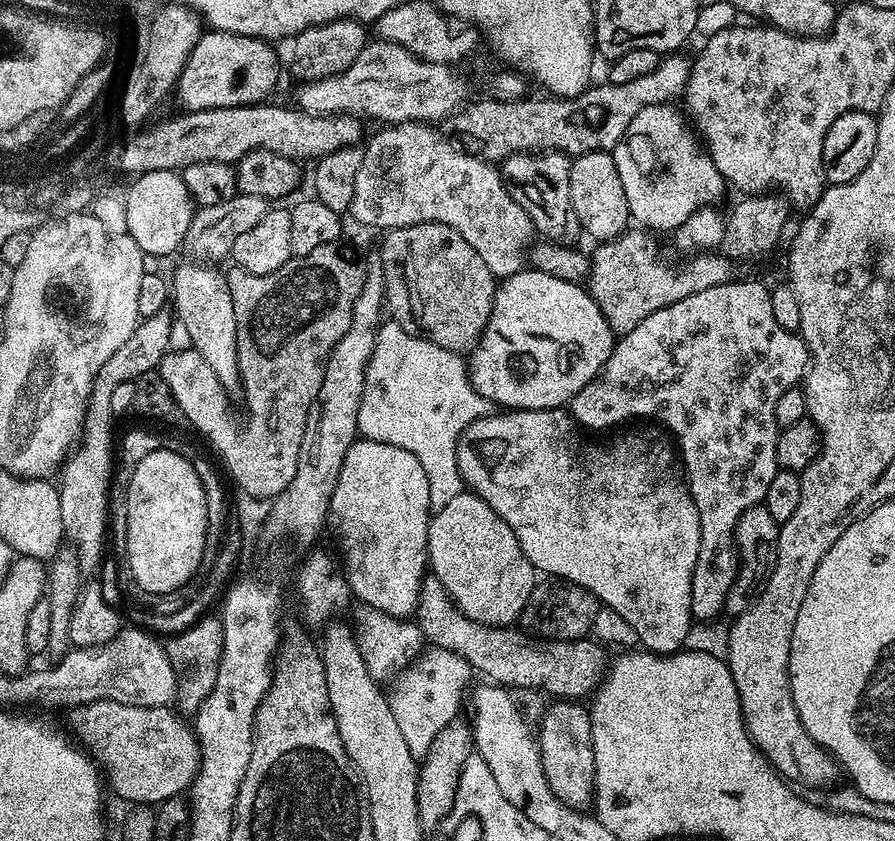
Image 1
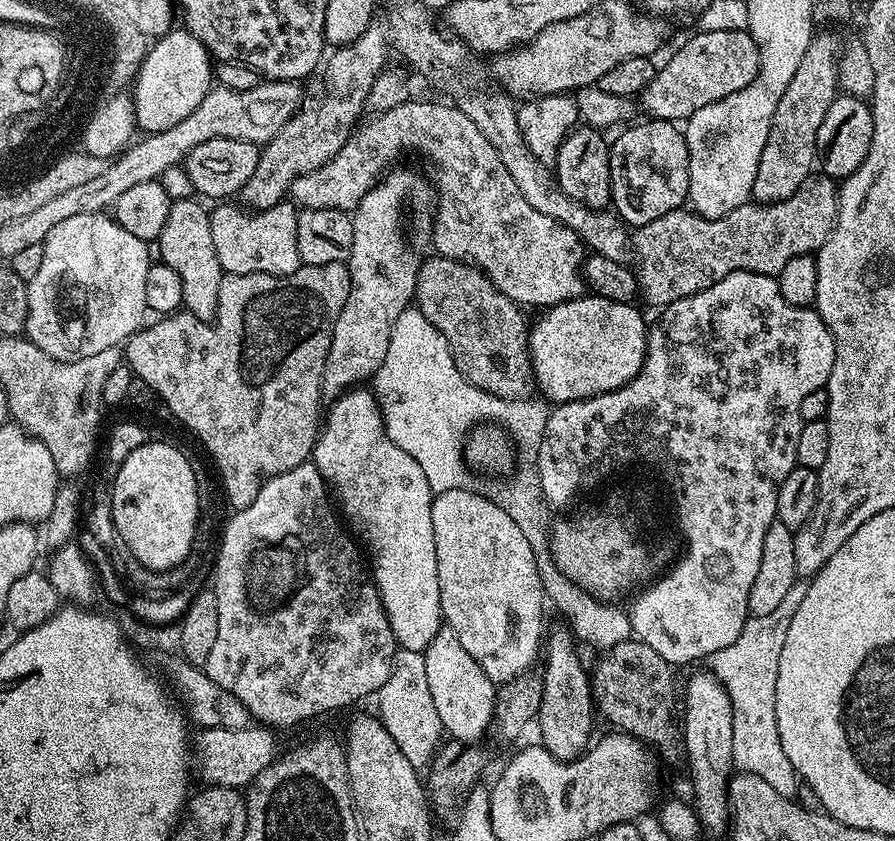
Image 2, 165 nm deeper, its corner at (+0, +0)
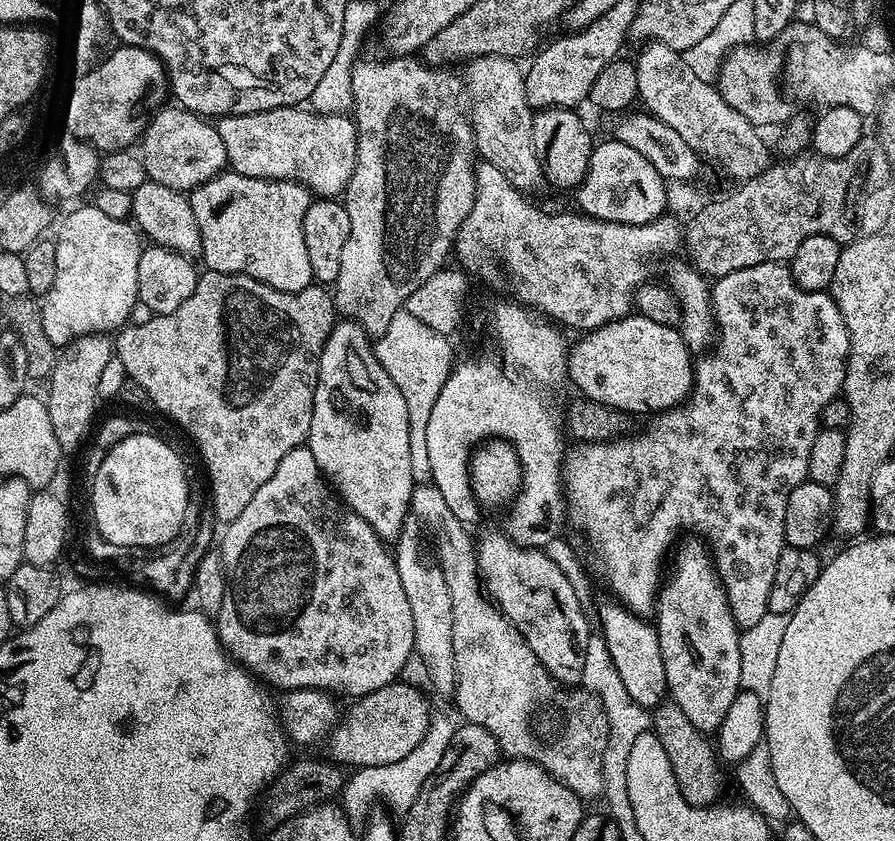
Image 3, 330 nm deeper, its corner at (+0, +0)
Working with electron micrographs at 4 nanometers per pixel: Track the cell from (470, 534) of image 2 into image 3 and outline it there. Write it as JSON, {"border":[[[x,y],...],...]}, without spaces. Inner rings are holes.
{"border":[[[430,482],[417,483],[412,489],[410,512],[415,519],[422,522],[423,527],[430,533],[431,539],[434,541],[434,551],[442,566],[442,574],[446,574],[446,586],[450,586],[450,606],[454,606],[454,662],[456,663],[454,701],[456,700],[457,710],[464,715],[463,719],[469,724],[477,724],[486,730],[490,730],[490,734],[494,734],[501,753],[505,757],[514,760],[528,760],[532,764],[537,764],[539,768],[546,769],[555,780],[562,782],[570,790],[574,790],[574,794],[579,796],[581,801],[589,802],[588,800],[594,799],[596,795],[601,795],[604,792],[604,755],[606,754],[606,742],[608,741],[608,719],[602,702],[597,700],[593,692],[587,691],[583,687],[559,684],[548,673],[546,666],[542,666],[542,662],[538,662],[538,658],[534,654],[534,650],[530,650],[526,638],[522,638],[522,634],[510,623],[507,616],[492,603],[487,591],[482,587],[480,569],[476,566],[476,546],[473,533],[468,533],[470,531],[469,525],[463,524],[458,518],[454,518],[450,506],[446,506],[442,494],[438,494],[438,486],[434,486]]]}

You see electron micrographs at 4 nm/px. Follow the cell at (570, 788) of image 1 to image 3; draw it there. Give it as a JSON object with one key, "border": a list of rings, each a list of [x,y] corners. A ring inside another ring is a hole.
{"border":[[[503,531],[484,532],[474,540],[476,546],[476,566],[480,569],[480,578],[491,601],[507,616],[508,620],[526,638],[530,650],[546,666],[546,670],[559,684],[576,686],[584,679],[586,670],[586,642],[590,635],[588,620],[584,617],[585,605],[574,594],[574,586],[570,586],[570,578],[558,570],[558,566],[547,551],[533,546],[523,548],[516,544]]]}

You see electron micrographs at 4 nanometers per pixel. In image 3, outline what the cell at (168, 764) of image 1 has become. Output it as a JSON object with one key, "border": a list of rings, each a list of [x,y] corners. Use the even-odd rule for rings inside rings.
{"border":[[[403,682],[382,686],[382,690],[361,696],[353,704],[356,705],[341,715],[326,737],[327,755],[341,766],[349,764],[352,770],[390,766],[390,762],[406,758],[422,742],[434,715],[433,709],[428,709],[427,698],[414,685]]]}

